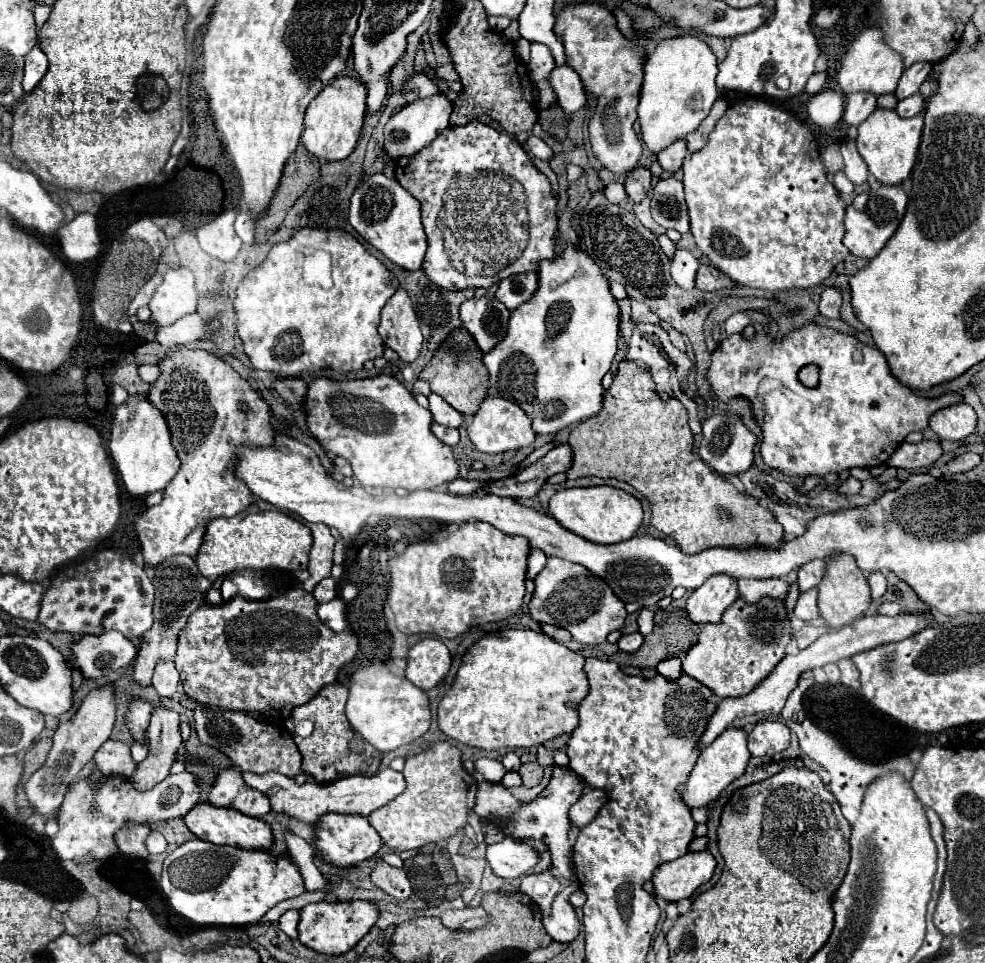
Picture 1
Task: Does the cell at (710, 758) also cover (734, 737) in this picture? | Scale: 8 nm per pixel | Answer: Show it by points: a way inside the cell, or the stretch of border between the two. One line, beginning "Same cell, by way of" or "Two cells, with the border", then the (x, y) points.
Same cell, by way of (720, 745)

